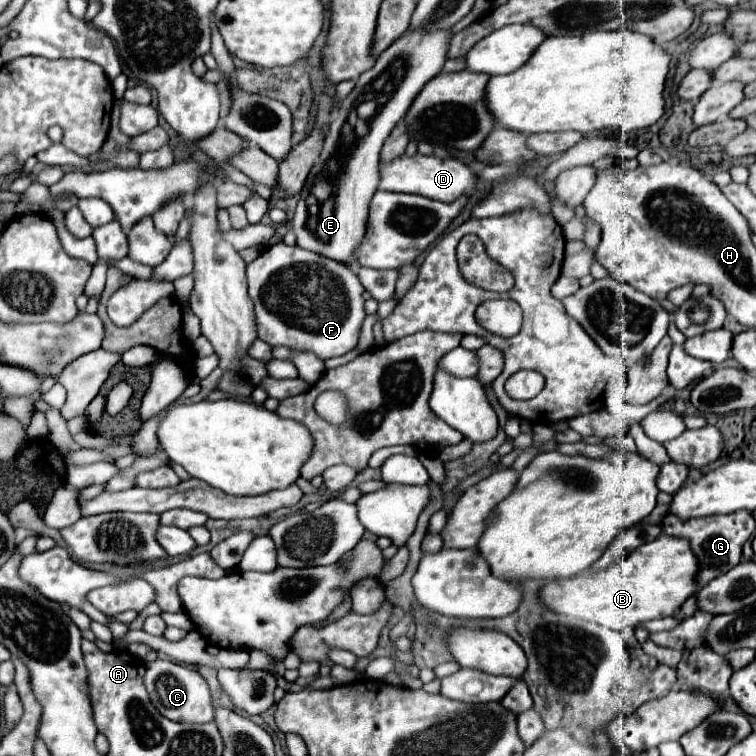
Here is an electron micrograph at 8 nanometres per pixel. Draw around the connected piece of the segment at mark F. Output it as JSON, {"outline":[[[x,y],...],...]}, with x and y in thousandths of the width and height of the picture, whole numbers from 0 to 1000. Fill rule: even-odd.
{"outline":[[[368,320],[325,352],[328,388],[336,399],[341,447],[389,466],[413,466],[423,476],[452,471],[471,460],[484,421],[481,378],[466,352],[439,347],[426,336]]]}

